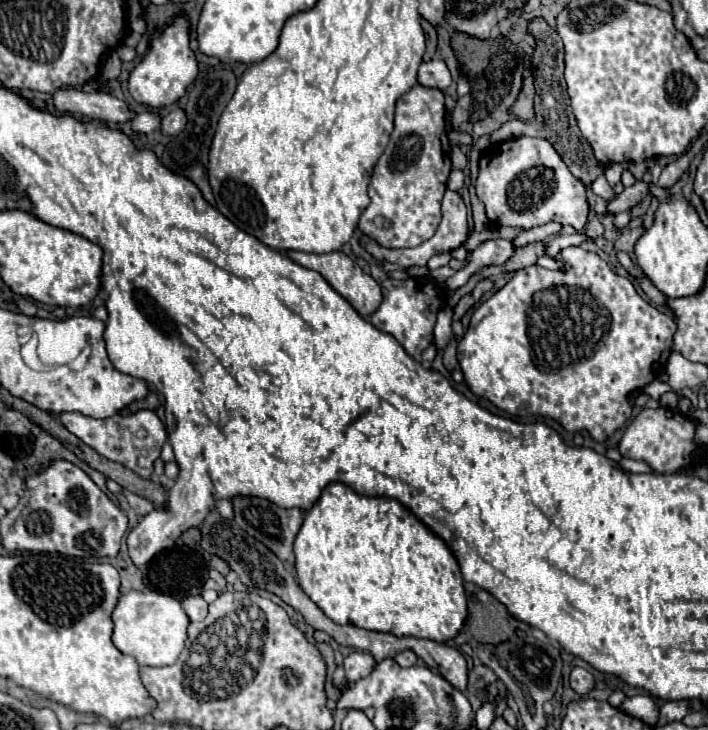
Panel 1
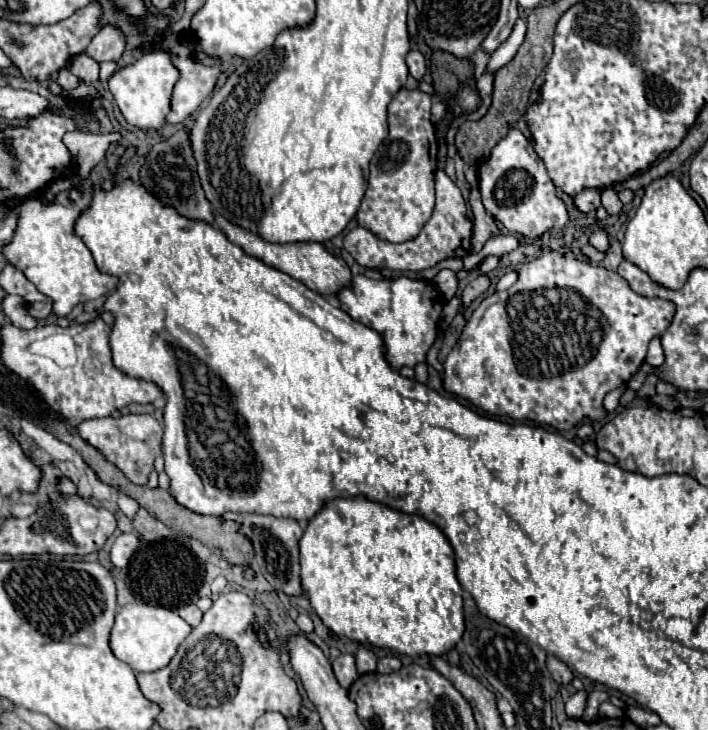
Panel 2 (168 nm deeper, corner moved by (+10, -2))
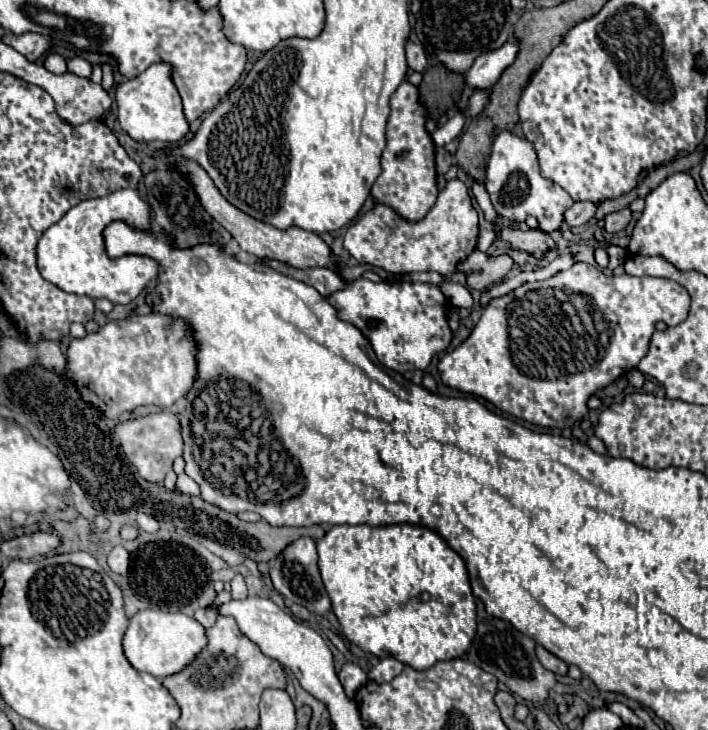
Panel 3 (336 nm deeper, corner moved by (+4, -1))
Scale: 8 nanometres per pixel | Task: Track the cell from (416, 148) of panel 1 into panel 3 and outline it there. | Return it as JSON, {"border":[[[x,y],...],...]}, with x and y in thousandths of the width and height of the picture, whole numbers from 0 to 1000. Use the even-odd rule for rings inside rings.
{"border":[[[575,110],[552,132],[552,159],[547,167],[547,200],[538,214],[538,241],[524,258],[530,279],[552,282],[575,304],[592,304],[617,271],[617,233],[614,233],[614,197],[600,175],[603,153],[592,140],[592,123]]]}

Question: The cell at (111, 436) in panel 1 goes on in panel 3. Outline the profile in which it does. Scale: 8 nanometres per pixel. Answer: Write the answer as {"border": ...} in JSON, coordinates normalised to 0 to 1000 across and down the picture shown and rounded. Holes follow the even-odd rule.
{"border":[[[230,562],[225,567],[208,567],[202,573],[188,573],[177,578],[162,581],[162,597],[171,608],[171,616],[177,619],[179,630],[194,638],[194,647],[199,655],[210,660],[230,660],[233,649],[242,644],[242,636],[250,625],[258,619],[258,603],[253,592],[253,575],[239,562]]]}

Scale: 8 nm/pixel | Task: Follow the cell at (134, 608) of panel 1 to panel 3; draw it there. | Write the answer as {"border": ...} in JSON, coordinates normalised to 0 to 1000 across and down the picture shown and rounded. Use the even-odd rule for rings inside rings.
{"border":[[[199,836],[182,849],[182,860],[174,871],[174,890],[191,918],[208,921],[219,929],[233,929],[256,921],[292,882],[290,860],[258,838]]]}

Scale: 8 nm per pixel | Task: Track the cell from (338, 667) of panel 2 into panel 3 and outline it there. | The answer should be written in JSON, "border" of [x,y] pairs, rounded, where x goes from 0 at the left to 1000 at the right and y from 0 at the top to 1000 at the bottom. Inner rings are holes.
{"border":[[[490,907],[482,918],[479,918],[479,932],[487,942],[487,951],[493,956],[501,953],[504,942],[513,940],[521,929],[518,929],[518,921],[513,921],[513,915],[504,910],[504,907]]]}

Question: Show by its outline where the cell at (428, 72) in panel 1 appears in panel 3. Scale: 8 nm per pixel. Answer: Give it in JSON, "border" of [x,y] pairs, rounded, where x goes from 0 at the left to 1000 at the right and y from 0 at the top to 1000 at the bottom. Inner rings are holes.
{"border":[[[575,58],[575,88],[589,96],[589,99],[597,99],[600,90],[603,90],[603,77],[600,77],[600,68],[597,63],[589,63],[583,58]]]}

